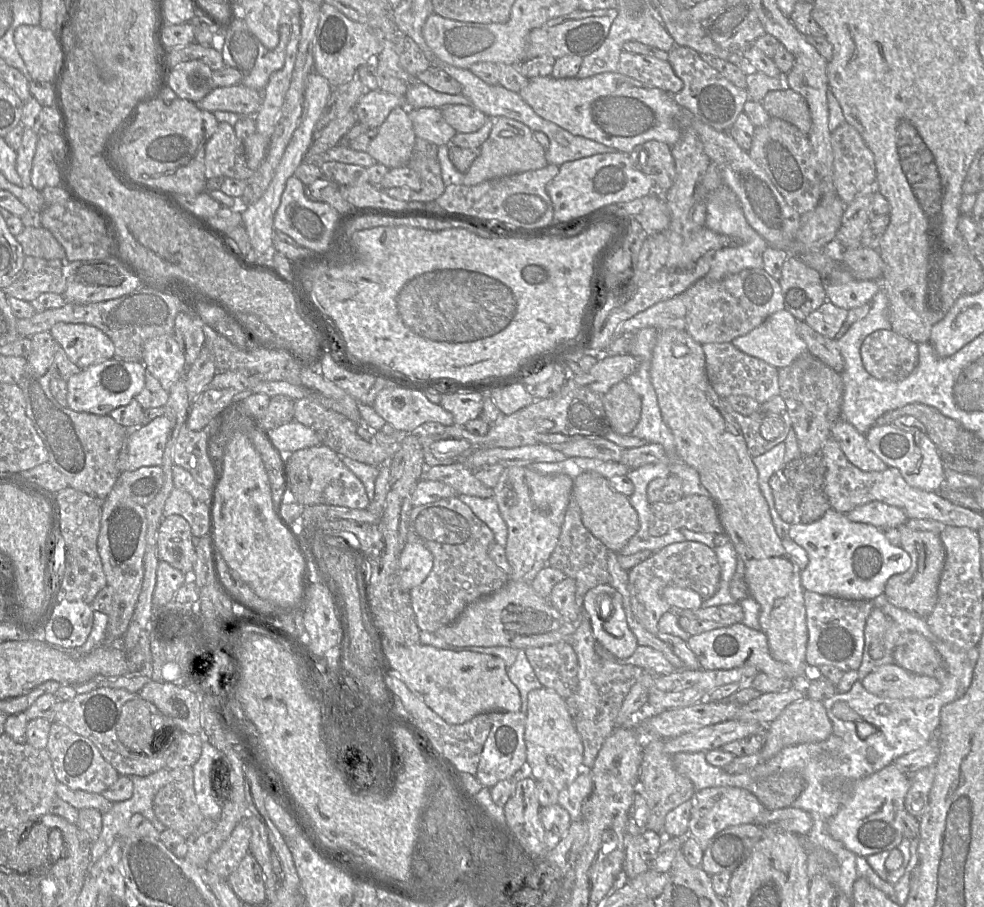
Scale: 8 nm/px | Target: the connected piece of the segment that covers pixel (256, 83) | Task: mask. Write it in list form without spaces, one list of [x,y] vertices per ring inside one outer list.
[[[238,16],[227,31],[224,32],[220,52],[224,64],[236,68],[242,75],[241,84],[263,91],[270,76],[280,70],[285,62],[286,48],[291,35],[291,25],[283,24],[279,29],[279,43],[275,49],[267,49],[249,29],[241,16]]]

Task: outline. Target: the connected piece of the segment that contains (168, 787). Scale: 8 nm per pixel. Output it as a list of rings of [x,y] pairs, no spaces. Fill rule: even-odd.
[[[191,766],[169,769],[167,782],[154,797],[153,810],[166,828],[184,838],[201,824],[204,816],[196,801]]]

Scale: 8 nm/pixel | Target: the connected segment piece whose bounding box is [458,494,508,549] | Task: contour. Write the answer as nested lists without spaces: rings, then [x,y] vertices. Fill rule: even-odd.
[[[459,494],[458,496],[460,500],[467,504],[474,514],[493,531],[495,542],[505,549],[508,538],[508,528],[501,516],[496,499],[493,496],[485,499],[466,494]]]

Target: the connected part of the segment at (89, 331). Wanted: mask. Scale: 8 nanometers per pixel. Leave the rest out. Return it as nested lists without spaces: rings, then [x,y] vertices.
[[[58,322],[49,332],[80,370],[114,357],[113,342],[95,326]]]

